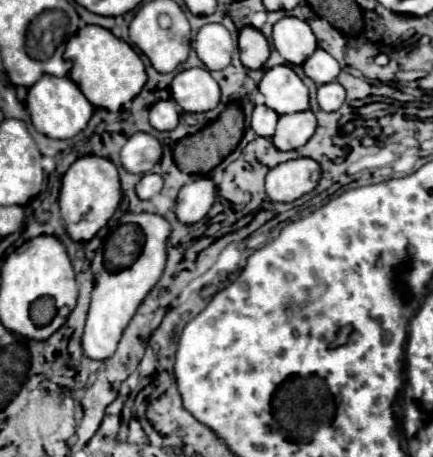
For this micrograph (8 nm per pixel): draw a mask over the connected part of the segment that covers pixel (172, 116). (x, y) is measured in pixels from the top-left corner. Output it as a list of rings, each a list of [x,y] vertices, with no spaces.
[[[158,100],[150,108],[150,124],[160,132],[174,130],[178,126],[178,118],[180,118],[180,112],[174,100]]]

